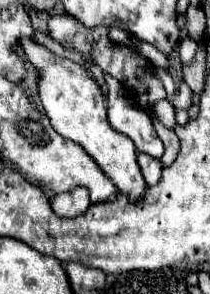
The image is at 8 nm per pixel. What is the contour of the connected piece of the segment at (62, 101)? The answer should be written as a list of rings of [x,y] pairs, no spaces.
[[[32,37],[20,39],[20,45],[24,49],[26,61],[38,71],[38,95],[52,127],[56,127],[62,137],[82,145],[84,151],[98,163],[98,167],[110,177],[120,193],[128,195],[130,201],[140,199],[148,185],[144,183],[144,177],[140,175],[140,167],[136,163],[136,147],[132,147],[128,137],[118,135],[110,127],[106,117],[106,101],[98,83],[84,67],[70,59],[54,55],[46,47],[38,45]]]

